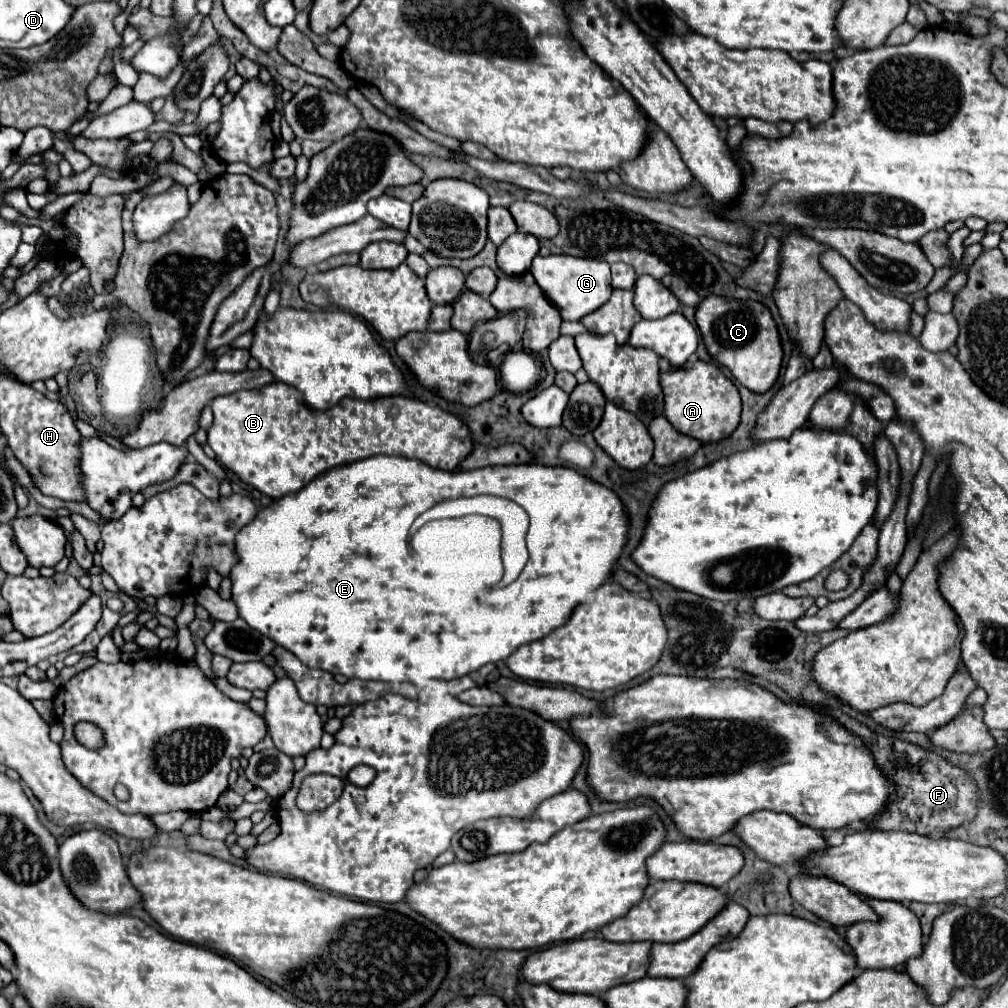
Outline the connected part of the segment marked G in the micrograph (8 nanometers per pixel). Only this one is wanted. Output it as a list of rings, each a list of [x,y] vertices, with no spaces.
[[[538,255],[532,261],[530,273],[534,275],[542,293],[558,307],[562,319],[566,321],[580,321],[584,315],[604,305],[612,293],[610,265],[606,261],[580,259],[572,255],[548,255],[548,257]]]

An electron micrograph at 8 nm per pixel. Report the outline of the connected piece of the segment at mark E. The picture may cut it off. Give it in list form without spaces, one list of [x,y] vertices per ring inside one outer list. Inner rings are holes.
[[[368,457],[364,461],[354,461],[352,465],[340,465],[334,469],[324,471],[320,477],[312,479],[304,489],[284,495],[266,509],[260,509],[258,515],[240,531],[236,537],[236,551],[240,555],[240,561],[232,569],[232,599],[238,605],[240,617],[262,635],[270,637],[278,645],[292,651],[304,665],[324,669],[332,675],[346,675],[346,677],[358,677],[358,679],[372,679],[372,681],[386,681],[386,683],[420,683],[424,679],[456,679],[462,675],[468,675],[476,669],[480,669],[486,663],[496,663],[506,659],[514,649],[518,649],[524,643],[538,641],[546,637],[552,629],[564,625],[576,605],[584,601],[584,597],[590,597],[596,593],[596,587],[606,583],[612,577],[612,569],[624,549],[624,537],[628,537],[628,517],[624,517],[624,505],[620,505],[620,499],[610,493],[610,489],[604,489],[604,485],[596,485],[590,477],[578,473],[570,467],[550,467],[550,465],[496,465],[496,467],[482,467],[474,471],[442,471],[432,469],[430,465],[424,465],[424,461],[416,459],[404,459],[404,457]],[[472,495],[496,495],[516,501],[524,507],[524,511],[530,517],[530,531],[526,537],[530,561],[526,563],[522,575],[510,583],[504,589],[492,591],[492,583],[496,583],[502,575],[502,563],[500,563],[500,539],[474,539],[474,515],[460,517],[460,519],[444,519],[444,521],[432,521],[424,525],[414,537],[412,537],[412,555],[408,553],[408,529],[412,521],[430,509],[432,505],[454,499],[454,497],[472,497]]]

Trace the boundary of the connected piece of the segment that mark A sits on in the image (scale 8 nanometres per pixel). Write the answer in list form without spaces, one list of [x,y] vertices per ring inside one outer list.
[[[694,359],[684,367],[664,371],[660,385],[664,391],[664,415],[680,433],[696,437],[702,443],[712,443],[730,437],[738,427],[742,411],[740,393],[716,365]]]

